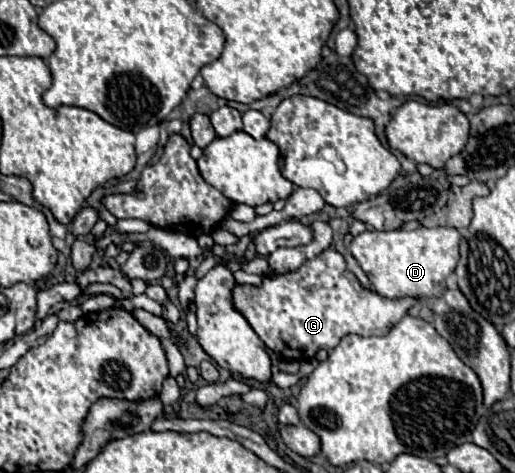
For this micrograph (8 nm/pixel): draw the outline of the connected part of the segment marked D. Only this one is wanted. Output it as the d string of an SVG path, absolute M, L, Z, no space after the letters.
M417 228L417 230L367 230L353 238L353 256L367 274L375 292L385 298L435 298L445 290L445 278L459 260L461 234L455 228Z

